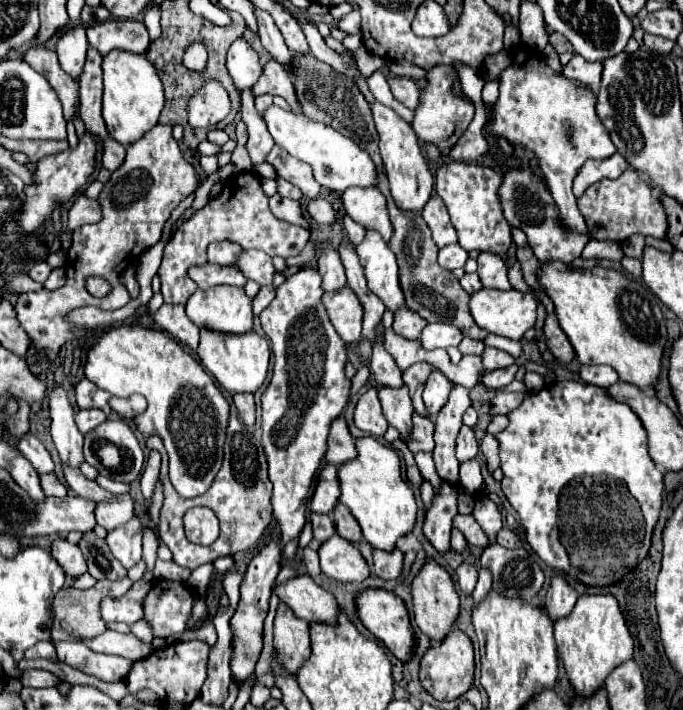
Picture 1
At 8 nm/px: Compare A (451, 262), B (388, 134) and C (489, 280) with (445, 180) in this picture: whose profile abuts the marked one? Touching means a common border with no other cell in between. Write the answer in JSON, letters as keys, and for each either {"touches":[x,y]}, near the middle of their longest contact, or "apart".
{"A":{"touches":[462,246]},"B":{"touches":[434,182]},"C":{"touches":[493,252]}}

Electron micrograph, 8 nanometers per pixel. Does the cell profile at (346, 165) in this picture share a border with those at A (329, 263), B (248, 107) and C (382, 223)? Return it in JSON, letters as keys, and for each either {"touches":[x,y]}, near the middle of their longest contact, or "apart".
{"A":"apart","B":{"touches":[267,129]},"C":{"touches":[356,186]}}

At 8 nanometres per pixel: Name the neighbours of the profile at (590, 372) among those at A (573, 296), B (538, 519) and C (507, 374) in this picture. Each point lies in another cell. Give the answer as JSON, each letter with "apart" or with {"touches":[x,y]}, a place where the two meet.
{"A":{"touches":[606,365]},"B":{"touches":[594,384]},"C":"apart"}

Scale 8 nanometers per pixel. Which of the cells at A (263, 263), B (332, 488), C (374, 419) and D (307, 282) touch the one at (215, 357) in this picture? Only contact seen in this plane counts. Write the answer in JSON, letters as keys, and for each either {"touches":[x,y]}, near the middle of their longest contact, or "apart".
{"A":"apart","B":"apart","C":"apart","D":{"touches":[269,343]}}

